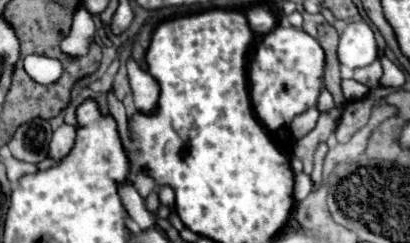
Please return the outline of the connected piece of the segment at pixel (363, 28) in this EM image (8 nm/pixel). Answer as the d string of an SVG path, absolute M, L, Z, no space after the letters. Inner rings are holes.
M364 20L350 22L348 28L340 34L338 58L348 68L362 68L378 60L378 44L374 32Z

